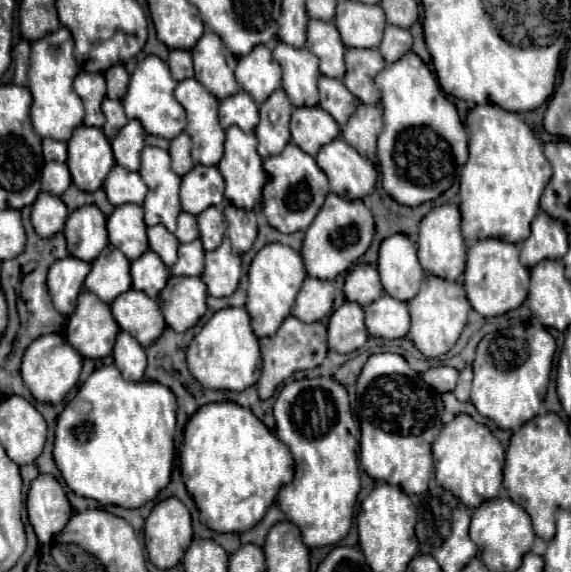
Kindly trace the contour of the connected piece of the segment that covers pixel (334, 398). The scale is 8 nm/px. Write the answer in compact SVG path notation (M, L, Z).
M324 376L286 384L276 398L274 418L276 436L294 456L294 480L278 492L278 508L300 528L308 548L340 542L350 530L360 492L360 424L352 418L346 388L338 380Z

